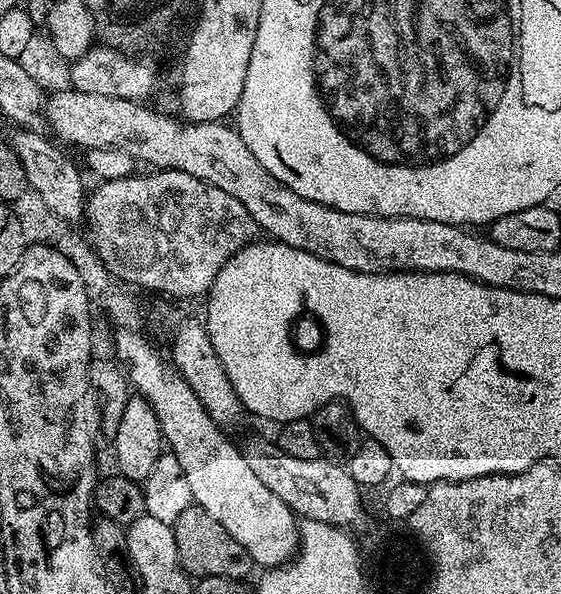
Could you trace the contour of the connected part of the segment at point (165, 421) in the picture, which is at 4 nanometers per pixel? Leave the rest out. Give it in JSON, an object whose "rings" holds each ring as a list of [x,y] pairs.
{"rings":[[[132,351],[132,372],[127,374],[131,390],[143,399],[147,410],[160,426],[163,442],[178,459],[195,506],[200,507],[246,553],[257,568],[281,567],[296,554],[300,545],[300,529],[297,516],[270,492],[257,475],[253,474],[243,450],[227,439],[219,423],[208,416],[202,401],[194,397],[194,389],[186,385],[175,366],[164,364],[161,352]]]}

